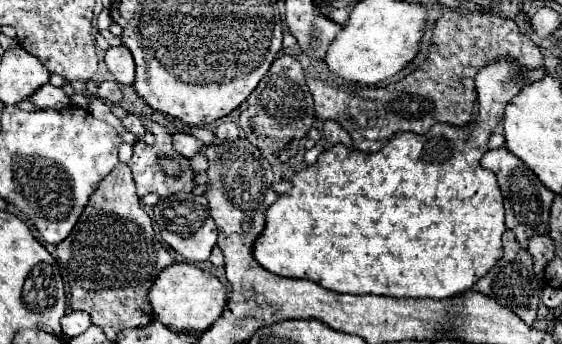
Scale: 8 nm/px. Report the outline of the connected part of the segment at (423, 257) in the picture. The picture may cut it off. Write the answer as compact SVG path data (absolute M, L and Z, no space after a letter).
M504 59L504 63L490 63L490 67L484 67L484 71L478 71L476 75L476 91L478 91L478 115L474 121L470 121L464 127L456 127L456 125L448 125L448 123L436 123L426 135L418 135L418 133L398 133L394 135L384 149L380 149L378 153L364 153L360 149L350 149L346 145L334 145L328 151L320 153L316 165L302 169L300 173L296 173L290 181L292 181L292 189L284 195L278 197L278 201L266 211L266 227L262 237L256 241L254 247L254 259L268 271L282 275L282 277L294 277L294 279L308 279L314 281L318 285L322 285L324 289L330 291L342 291L342 293L352 293L352 295L390 295L390 297L430 297L430 299L448 299L460 293L466 293L474 287L474 283L484 277L494 263L500 261L502 257L502 235L506 231L506 223L504 223L504 207L502 207L502 191L498 187L498 179L492 171L482 169L480 167L480 159L482 155L488 151L488 137L494 131L494 127L498 125L498 121L502 119L504 107L506 103L530 81L536 81L540 77L544 77L546 69L542 67L540 71L524 71L524 67L516 67L514 63L508 63L508 59Z

